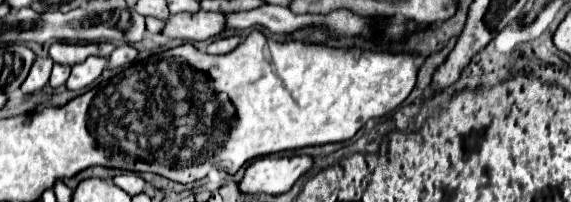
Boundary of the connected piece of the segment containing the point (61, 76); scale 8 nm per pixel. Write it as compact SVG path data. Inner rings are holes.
M54 64L54 68L52 68L52 74L50 74L50 82L48 82L48 84L50 84L52 88L58 88L58 86L66 84L68 76L70 76L70 68L68 68L68 66Z

